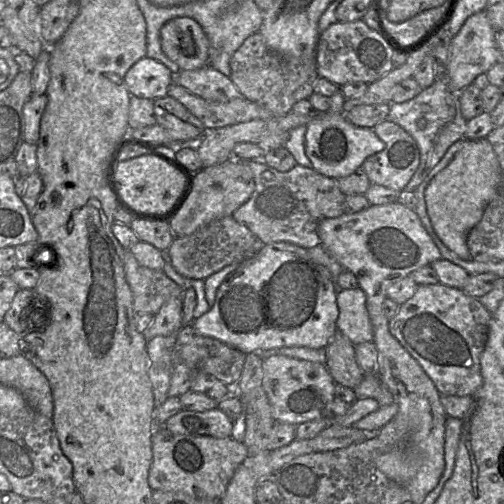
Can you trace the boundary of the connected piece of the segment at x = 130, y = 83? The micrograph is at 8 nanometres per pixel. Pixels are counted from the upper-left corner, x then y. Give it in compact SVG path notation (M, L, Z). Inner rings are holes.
M144 57L127 72L125 83L131 96L156 100L168 96L173 74L161 62Z

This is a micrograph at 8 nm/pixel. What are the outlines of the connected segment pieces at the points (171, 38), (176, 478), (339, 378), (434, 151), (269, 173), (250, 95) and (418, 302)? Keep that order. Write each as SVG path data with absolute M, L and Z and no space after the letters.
M175 18L161 29L163 53L181 70L195 70L207 66L211 59L211 45L203 28L191 18Z
M160 426L152 434L153 459L149 485L153 491L182 492L195 498L220 500L237 468L250 456L241 439L178 435Z
M338 330L326 347L326 366L336 383L354 389L364 378L356 362L355 345Z
M435 80L413 99L403 103L392 103L387 119L400 126L416 142L420 163L415 174L403 191L414 192L431 170L443 158L447 150L457 141L465 139L467 120L461 114L458 94L454 93L447 80Z
M263 160L247 161L247 165L253 173L255 190L249 200L233 212L232 217L264 244L286 242L304 249L320 245L319 223L343 214L346 196L338 188L336 180L300 165L288 172L279 172Z
M258 32L250 36L237 49L230 61L230 79L237 87L241 96L271 112L274 116L289 114L297 102L309 99L314 92L314 83L318 73L316 57L284 58L272 51Z
M441 283L436 285L419 285L414 295L405 303L400 305L396 315L389 320L389 330L398 342L423 368L425 373L433 381L440 395L472 396L482 385L480 358L488 339L491 316L491 313L479 302L477 298L466 295L461 289L449 287Z

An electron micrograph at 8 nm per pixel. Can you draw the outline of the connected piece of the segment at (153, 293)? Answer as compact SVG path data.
M125 249L124 271L133 296L134 311L155 315L172 297L183 296L184 289L163 271L152 270L138 263Z

